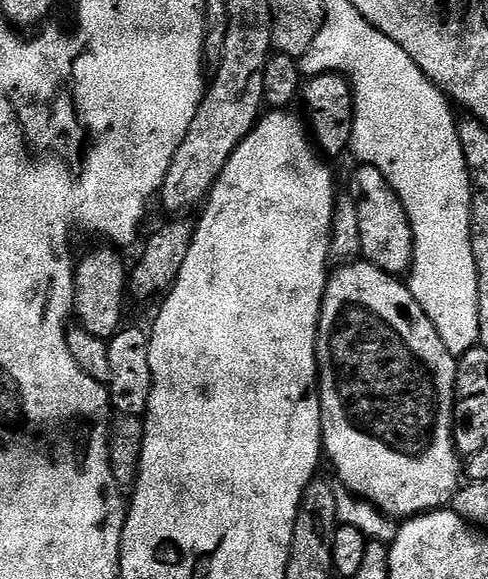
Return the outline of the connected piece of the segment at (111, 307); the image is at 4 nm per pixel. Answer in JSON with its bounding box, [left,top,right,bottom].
[73,245,129,341]

